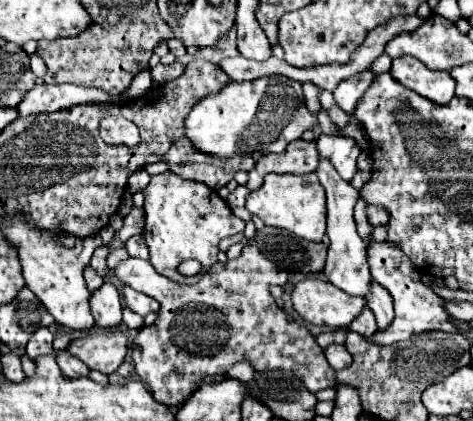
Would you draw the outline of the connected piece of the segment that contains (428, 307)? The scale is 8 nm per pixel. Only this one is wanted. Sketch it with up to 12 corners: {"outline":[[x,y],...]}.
{"outline":[[368,238],[374,282],[394,298],[388,346],[426,330],[456,332],[444,298],[396,244]]}

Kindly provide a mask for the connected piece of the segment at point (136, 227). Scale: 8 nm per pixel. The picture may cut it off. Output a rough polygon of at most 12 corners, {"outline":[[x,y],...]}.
{"outline":[[132,208],[124,218],[124,228],[114,240],[126,244],[128,238],[142,234],[144,212]]}

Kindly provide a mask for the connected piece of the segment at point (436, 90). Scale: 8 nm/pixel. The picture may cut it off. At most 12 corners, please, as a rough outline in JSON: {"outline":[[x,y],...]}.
{"outline":[[414,56],[392,62],[390,74],[420,96],[448,104],[450,72],[428,70]]}

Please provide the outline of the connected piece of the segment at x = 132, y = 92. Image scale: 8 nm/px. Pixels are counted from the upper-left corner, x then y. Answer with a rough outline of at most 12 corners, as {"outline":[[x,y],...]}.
{"outline":[[150,72],[134,78],[132,88],[124,92],[128,98],[140,98],[152,88]]}

